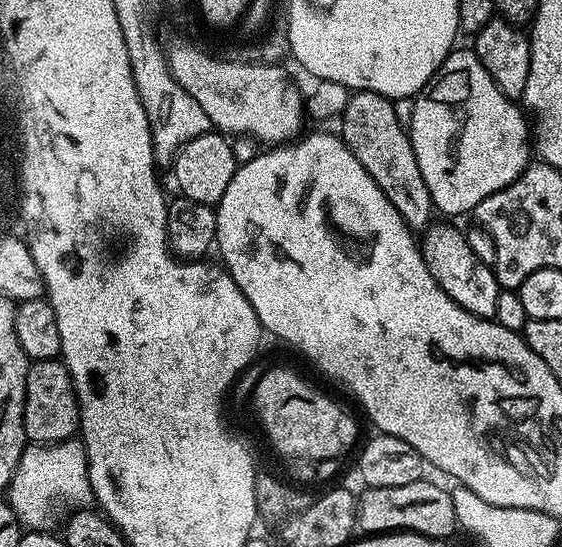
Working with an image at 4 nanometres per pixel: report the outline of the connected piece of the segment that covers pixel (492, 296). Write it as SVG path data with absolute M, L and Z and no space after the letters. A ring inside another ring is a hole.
M443 222L447 224L432 223L426 229L421 238L421 247L425 266L429 274L465 310L469 310L478 316L494 317L497 310L497 298L500 294L500 286L495 280L495 269L492 265L481 262L477 254L473 254L473 246L469 246L466 235L454 228L454 223Z

